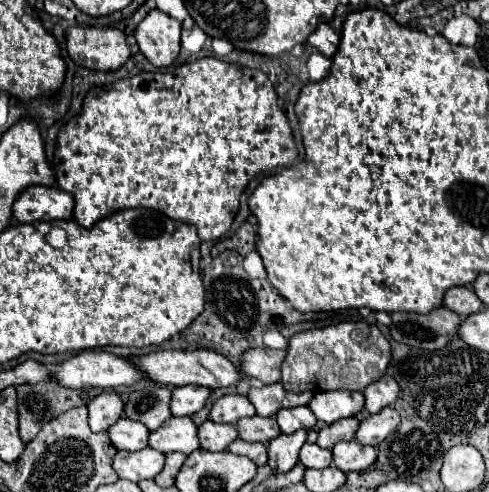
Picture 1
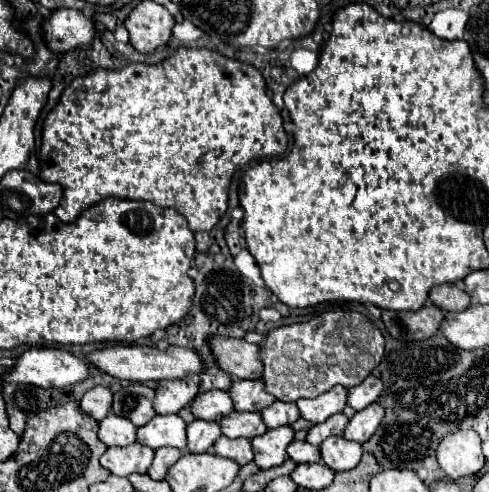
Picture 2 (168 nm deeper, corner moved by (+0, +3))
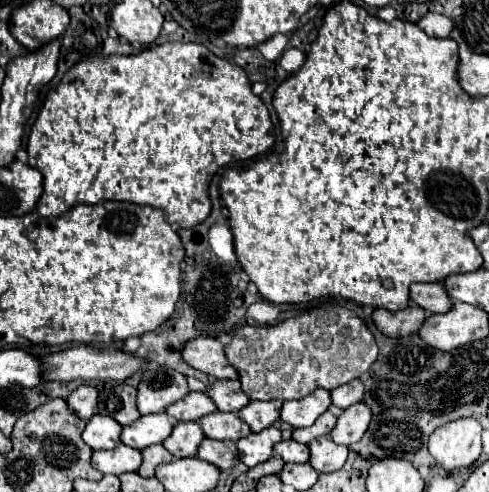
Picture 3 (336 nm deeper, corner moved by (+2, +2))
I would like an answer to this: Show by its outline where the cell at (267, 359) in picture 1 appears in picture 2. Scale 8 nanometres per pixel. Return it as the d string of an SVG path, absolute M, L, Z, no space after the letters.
M214 336L210 350L216 358L216 366L236 378L260 378L262 362L256 344L248 344L238 338Z

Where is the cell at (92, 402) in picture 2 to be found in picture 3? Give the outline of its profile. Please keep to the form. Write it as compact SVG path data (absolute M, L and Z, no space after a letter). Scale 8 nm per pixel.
M80 385L76 391L72 391L66 403L80 419L88 421L92 415L96 415L98 409L98 389L90 385Z

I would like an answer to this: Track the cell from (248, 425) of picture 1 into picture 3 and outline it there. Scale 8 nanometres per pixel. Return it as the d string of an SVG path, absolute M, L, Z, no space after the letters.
M214 411L210 415L204 415L200 419L202 431L210 439L232 439L238 441L246 435L250 435L250 427L238 419L238 413L222 413Z

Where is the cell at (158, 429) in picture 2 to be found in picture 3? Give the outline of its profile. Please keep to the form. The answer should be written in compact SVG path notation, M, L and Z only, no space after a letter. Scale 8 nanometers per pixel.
M168 413L144 415L132 425L126 425L122 429L122 443L134 449L144 449L168 439L172 429L174 429L174 423Z

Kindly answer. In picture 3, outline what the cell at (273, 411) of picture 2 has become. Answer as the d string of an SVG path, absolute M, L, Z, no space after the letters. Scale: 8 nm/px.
M250 401L248 407L238 411L238 415L250 425L252 431L262 431L280 419L280 401Z

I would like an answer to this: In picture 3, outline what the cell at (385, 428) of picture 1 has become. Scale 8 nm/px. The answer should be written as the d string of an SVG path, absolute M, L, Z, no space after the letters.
M366 403L352 405L338 417L338 423L332 429L330 437L332 437L332 441L336 441L340 445L358 443L362 439L362 435L366 433L370 421L372 421L372 411Z

